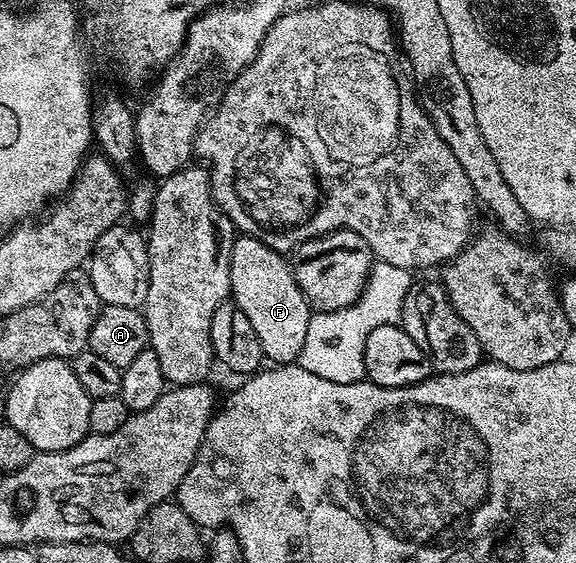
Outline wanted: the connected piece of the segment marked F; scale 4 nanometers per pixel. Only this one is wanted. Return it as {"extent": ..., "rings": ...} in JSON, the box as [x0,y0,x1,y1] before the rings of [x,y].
{"extent":[229,236,311,366],"rings":[[[234,236],[229,292],[231,300],[239,307],[239,311],[243,311],[243,315],[247,315],[251,328],[255,330],[262,358],[274,366],[294,364],[299,351],[303,351],[311,306],[299,283],[295,283],[293,267],[286,254],[275,252],[254,237]]]}

